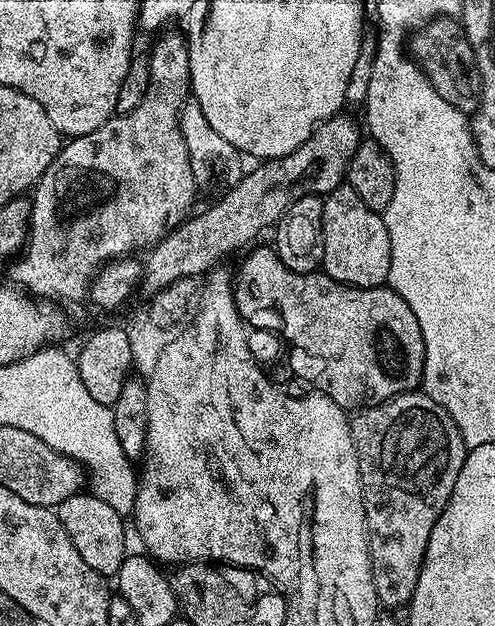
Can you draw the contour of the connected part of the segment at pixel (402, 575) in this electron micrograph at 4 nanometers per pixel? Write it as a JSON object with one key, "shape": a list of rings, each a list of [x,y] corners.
{"shape":[[[423,391],[400,393],[381,405],[361,408],[355,416],[350,424],[364,496],[364,529],[368,533],[368,558],[372,564],[374,591],[377,602],[393,610],[399,605],[409,604],[414,587],[418,587],[430,531],[434,531],[434,523],[438,523],[438,515],[442,515],[454,491],[454,483],[458,483],[466,446],[454,419],[450,419],[447,411]]]}

